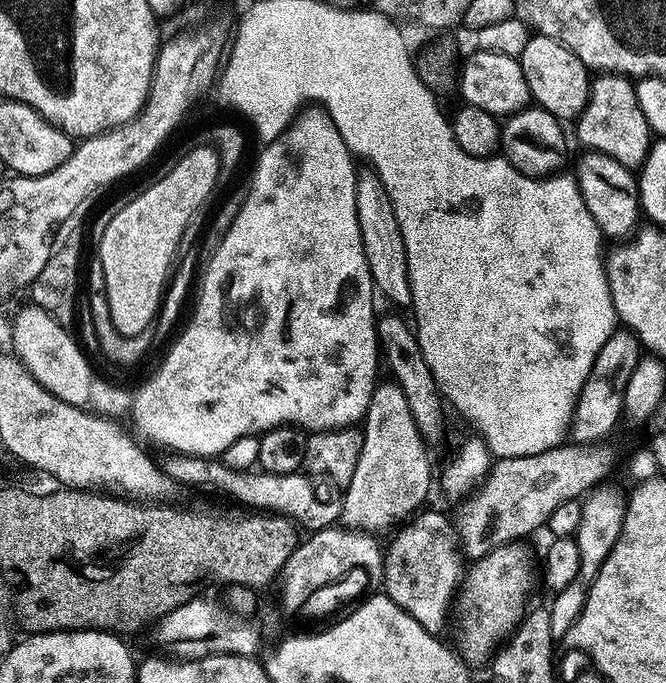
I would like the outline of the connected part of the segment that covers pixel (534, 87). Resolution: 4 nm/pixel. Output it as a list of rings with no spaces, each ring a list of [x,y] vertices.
[[[532,34],[523,41],[523,44],[524,49],[518,52],[518,59],[522,66],[522,74],[526,74],[528,88],[532,91],[532,100],[550,114],[554,114],[561,122],[575,121],[588,101],[590,91],[588,65],[580,61],[574,50],[549,36]]]

